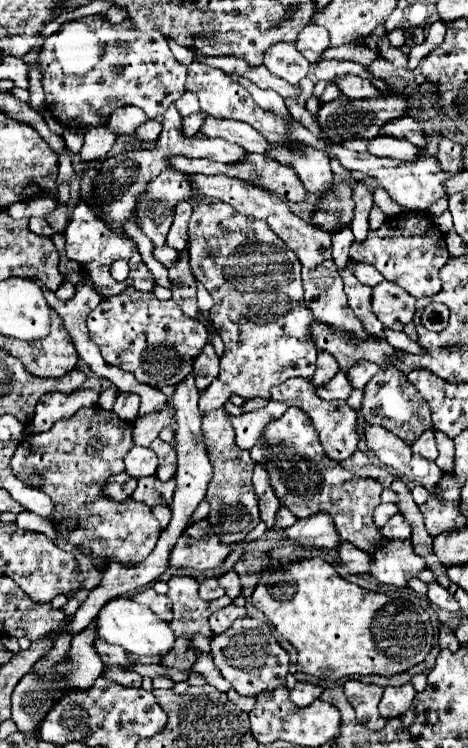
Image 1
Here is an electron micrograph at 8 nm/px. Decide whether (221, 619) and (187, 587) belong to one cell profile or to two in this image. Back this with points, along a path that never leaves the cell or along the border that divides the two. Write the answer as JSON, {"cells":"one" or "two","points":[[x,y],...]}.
{"cells":"two","points":[[213,635],[212,629],[209,625],[210,616],[214,612],[216,612],[216,610],[221,610],[222,608],[225,608],[226,606],[232,604]]}

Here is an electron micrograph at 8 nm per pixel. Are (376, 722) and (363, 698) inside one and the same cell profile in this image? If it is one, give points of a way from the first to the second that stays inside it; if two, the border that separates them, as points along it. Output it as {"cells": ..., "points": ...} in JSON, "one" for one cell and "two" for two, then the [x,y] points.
{"cells":"one","points":[[375,722],[370,703]]}

